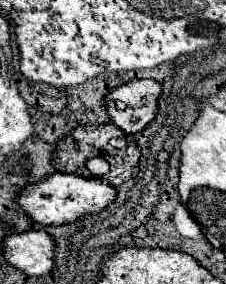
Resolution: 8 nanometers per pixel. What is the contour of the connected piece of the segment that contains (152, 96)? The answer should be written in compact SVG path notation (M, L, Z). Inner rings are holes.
M134 79L124 85L118 85L108 93L106 113L110 123L120 127L124 133L142 131L156 115L158 97L162 93L160 83L152 79ZM112 101L122 101L126 107L116 109Z

